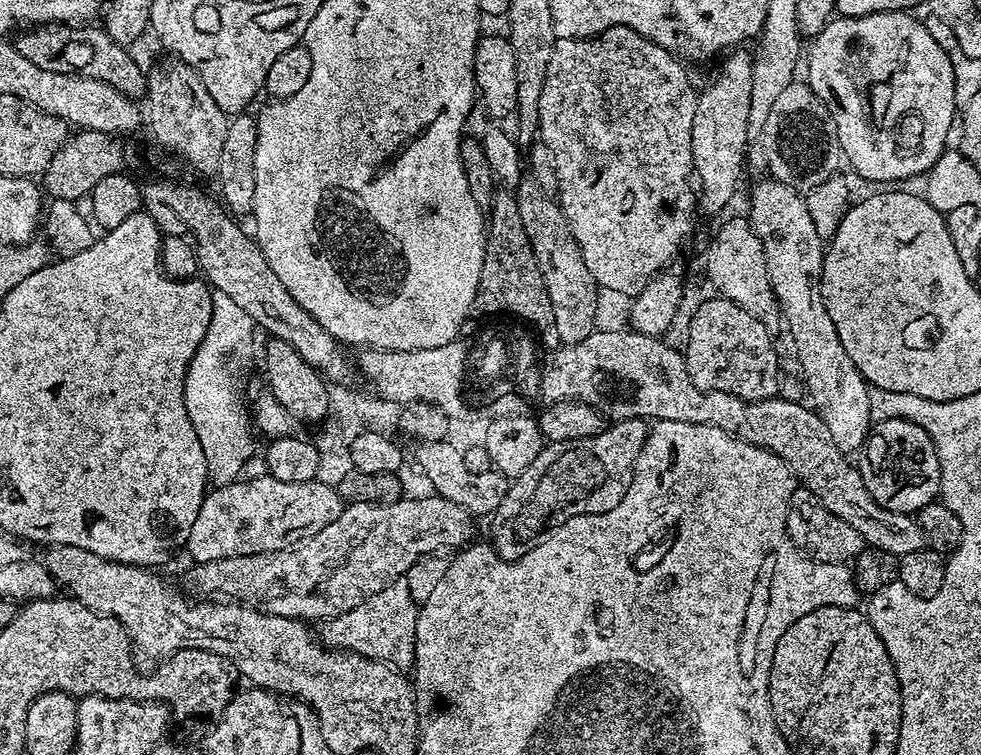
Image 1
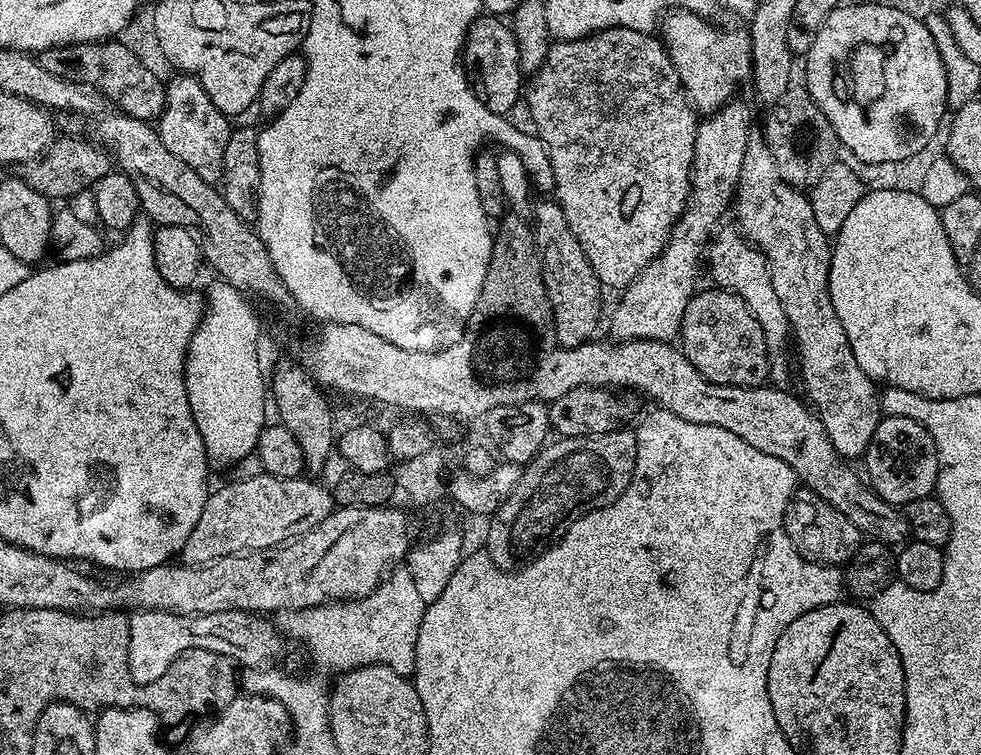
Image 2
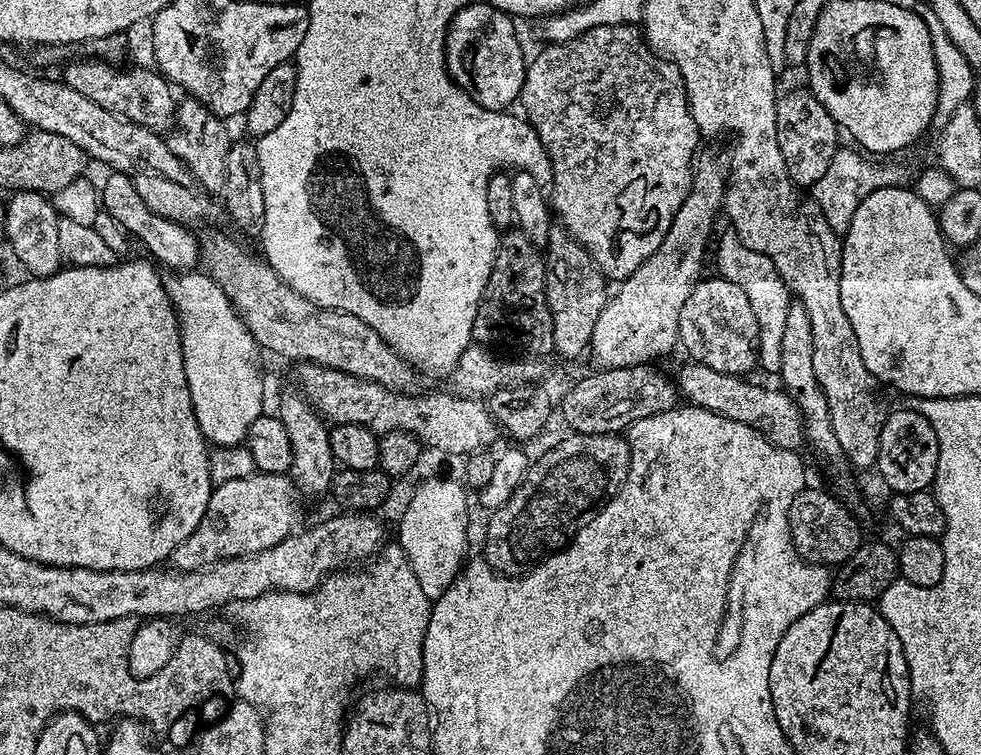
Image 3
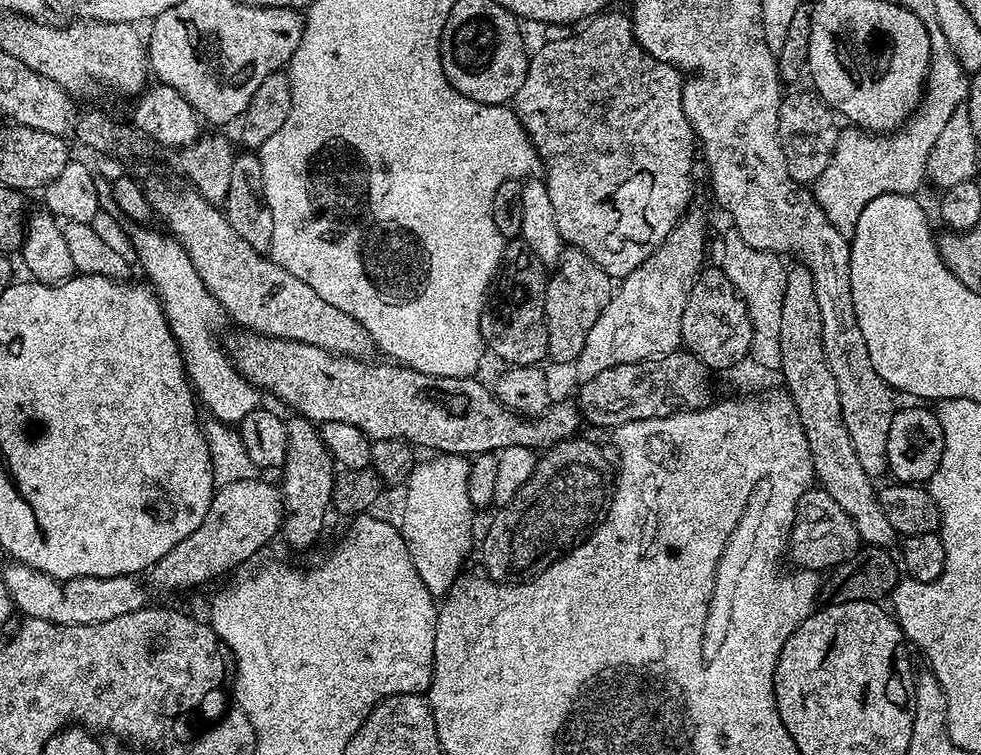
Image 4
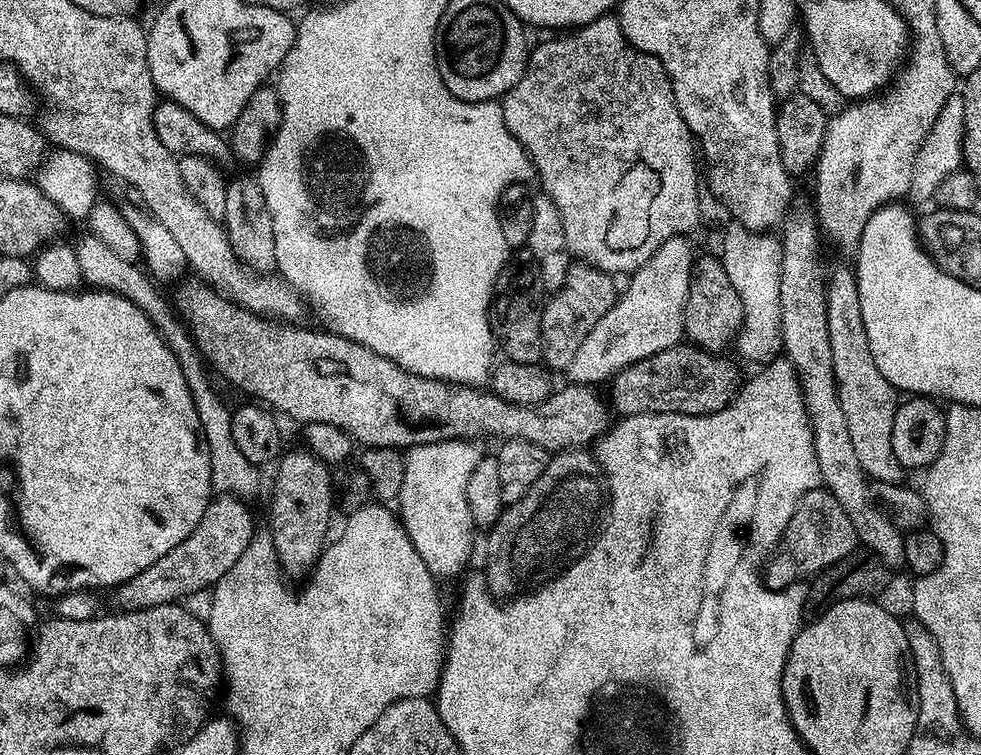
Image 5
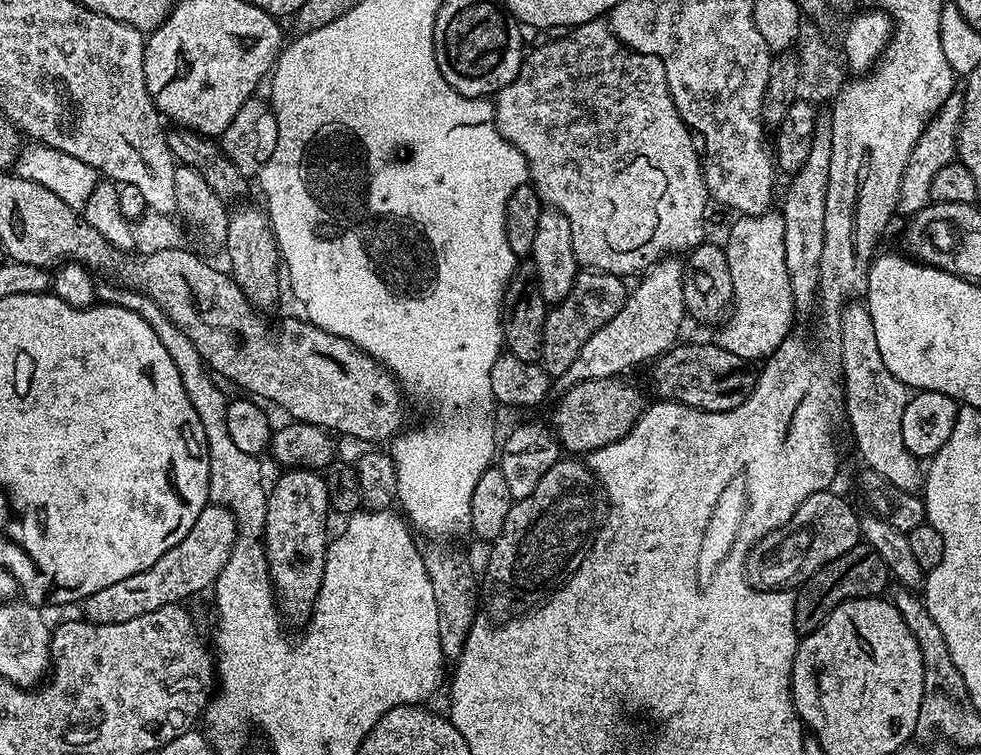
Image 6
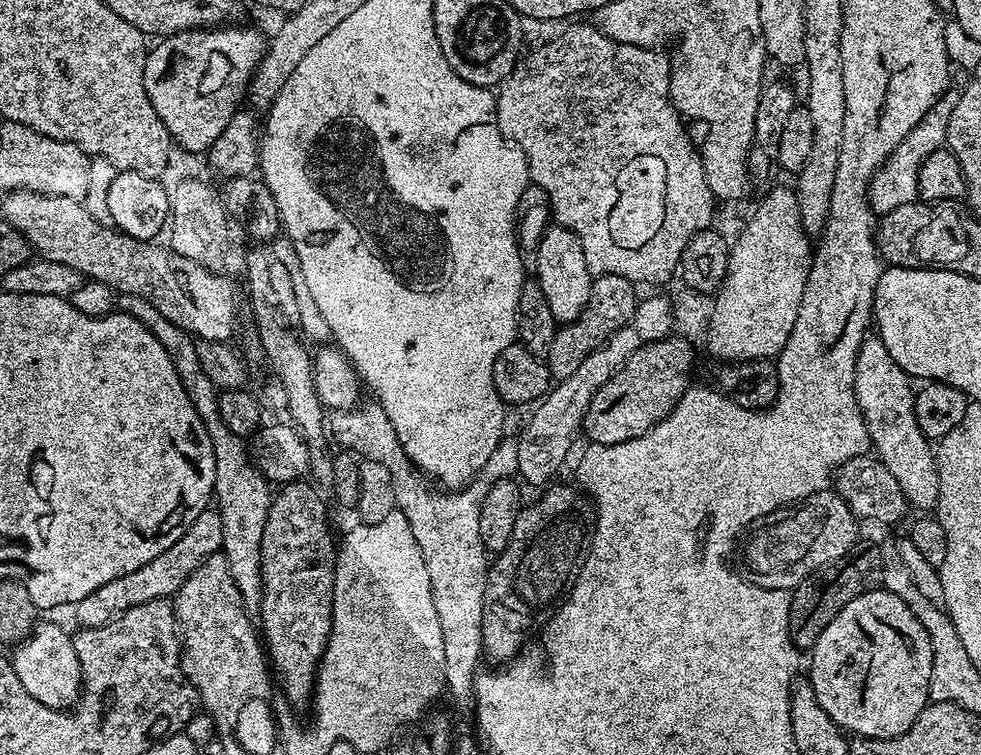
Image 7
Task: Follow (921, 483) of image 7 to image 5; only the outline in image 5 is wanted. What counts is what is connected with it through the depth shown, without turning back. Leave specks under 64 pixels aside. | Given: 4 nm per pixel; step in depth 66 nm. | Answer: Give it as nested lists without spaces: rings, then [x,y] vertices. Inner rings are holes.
[[[832,360],[832,374],[840,394],[842,414],[846,414],[850,442],[854,442],[854,454],[858,454],[865,476],[873,481],[885,480],[888,484],[901,483],[906,469],[900,464],[892,445],[898,407],[897,388],[882,378],[876,364],[844,364],[844,360]]]

